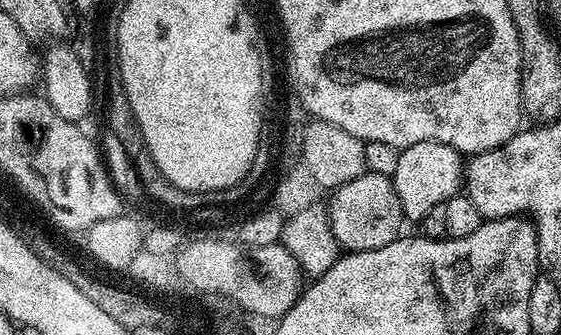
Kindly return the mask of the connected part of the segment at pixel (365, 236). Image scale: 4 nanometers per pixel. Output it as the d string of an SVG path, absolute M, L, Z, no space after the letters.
M366 171L358 179L337 187L331 197L332 202L326 205L328 222L332 224L337 243L345 250L354 253L374 251L401 236L400 228L406 225L406 218L392 178Z

